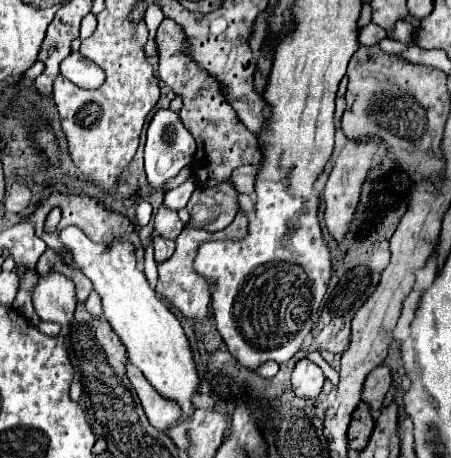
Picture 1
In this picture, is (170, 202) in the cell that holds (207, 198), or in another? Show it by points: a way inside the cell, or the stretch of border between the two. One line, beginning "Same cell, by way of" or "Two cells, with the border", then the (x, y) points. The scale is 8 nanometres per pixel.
Two cells, with the border (187, 207), (189, 199), (193, 194), (193, 191), (199, 185)

